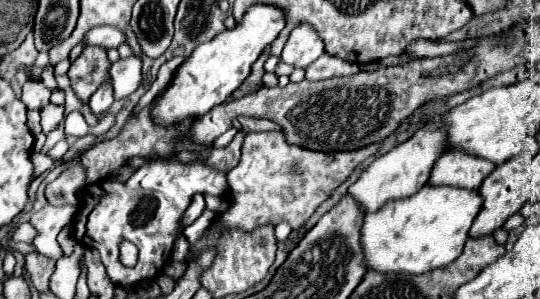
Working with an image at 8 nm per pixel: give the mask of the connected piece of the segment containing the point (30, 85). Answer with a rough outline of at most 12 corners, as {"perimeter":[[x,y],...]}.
{"perimeter":[[27,80],[21,100],[27,108],[43,108],[51,90]]}

